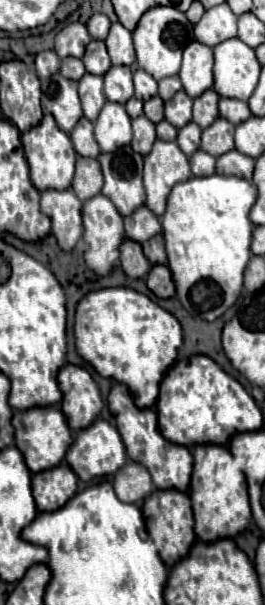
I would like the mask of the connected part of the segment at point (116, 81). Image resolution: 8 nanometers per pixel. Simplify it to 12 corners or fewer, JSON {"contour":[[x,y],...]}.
{"contour":[[111,67],[103,75],[109,101],[133,97],[133,69]]}

